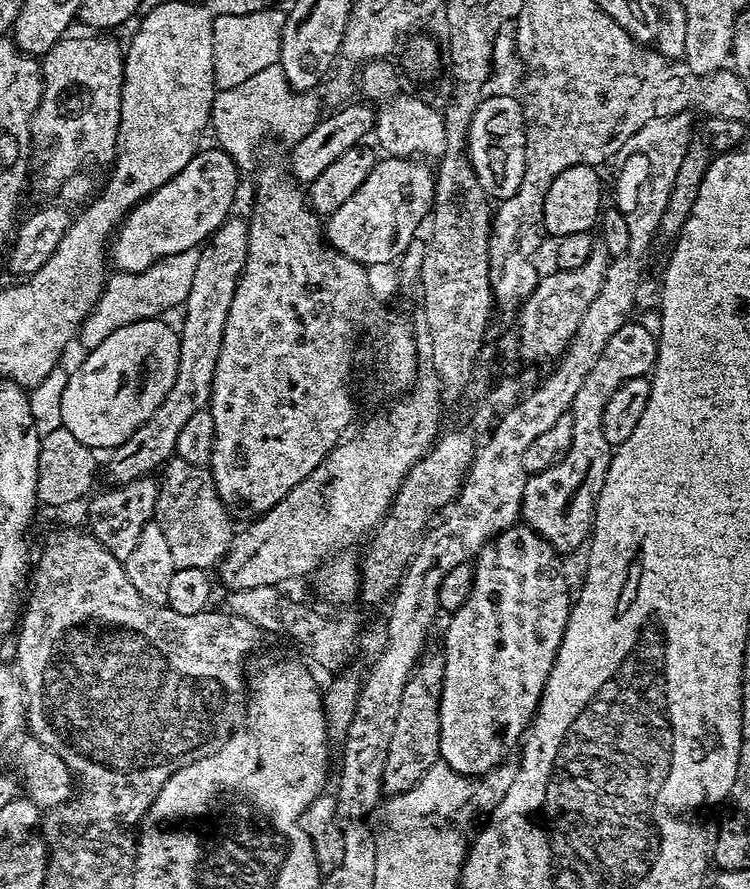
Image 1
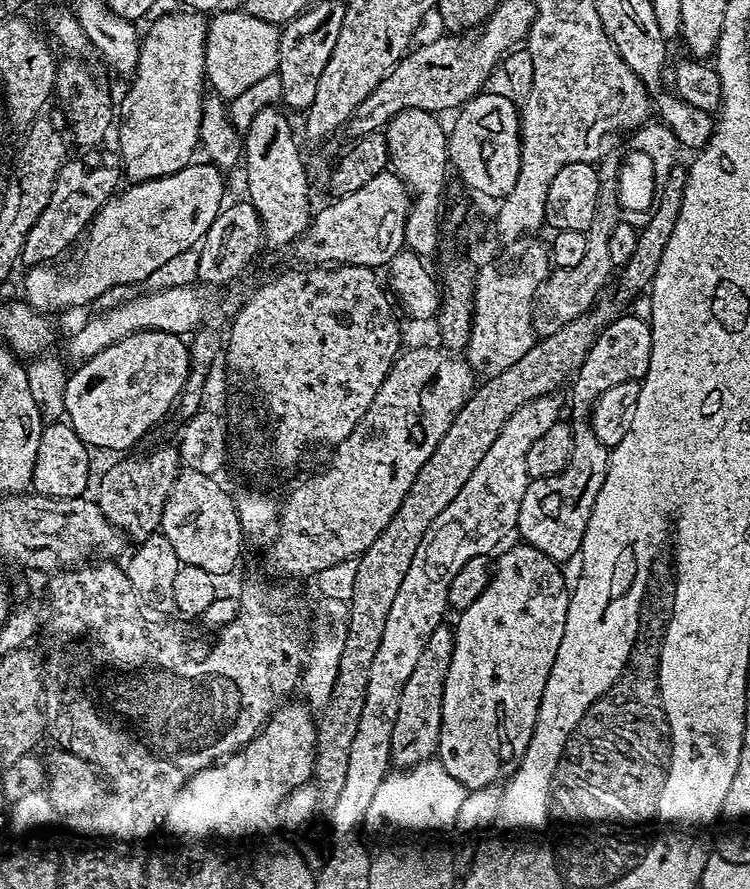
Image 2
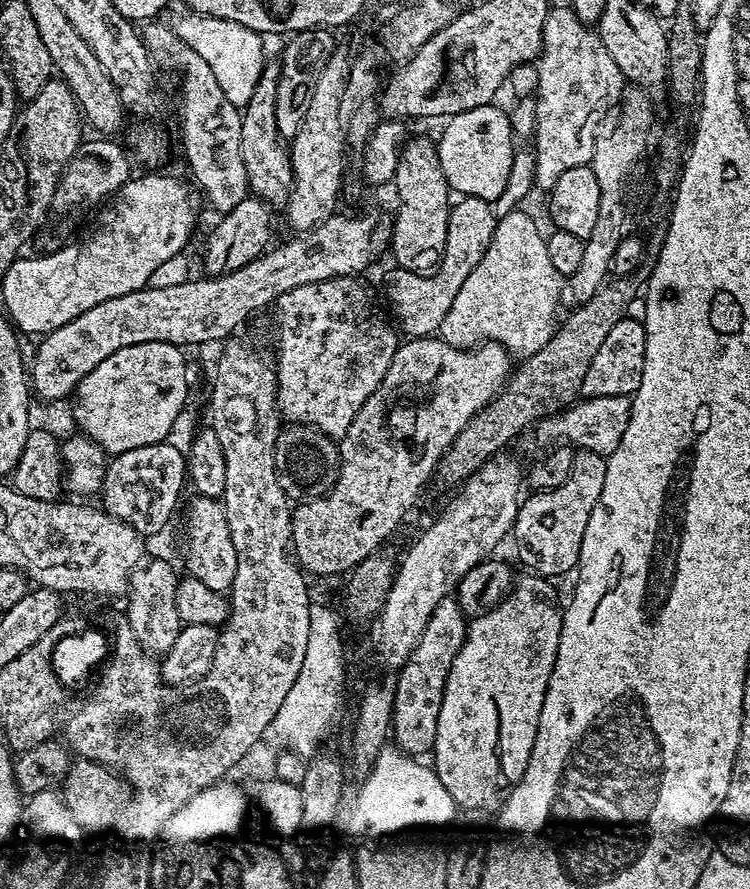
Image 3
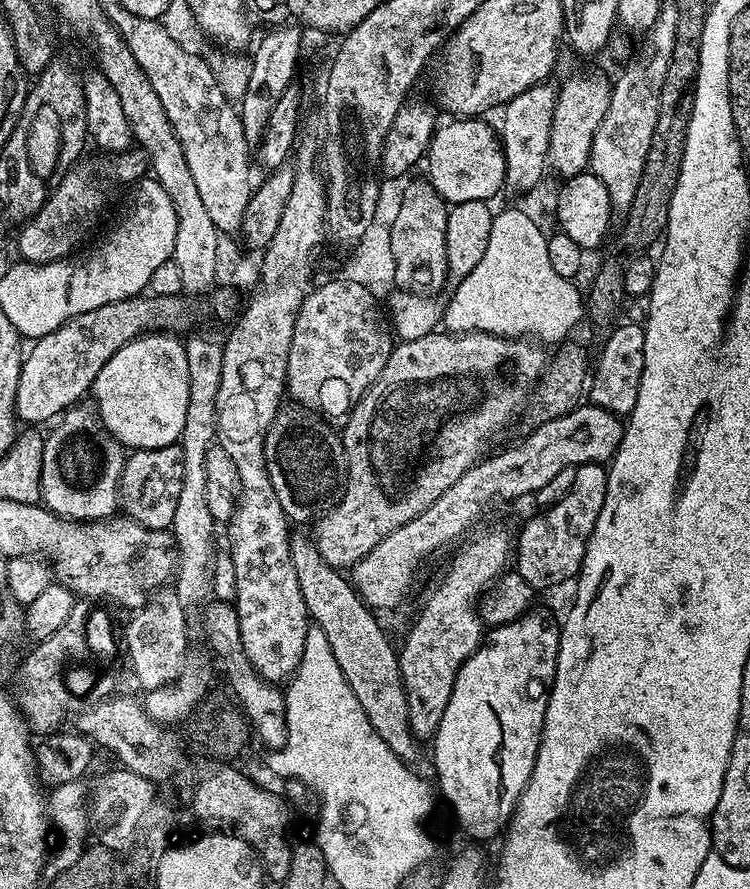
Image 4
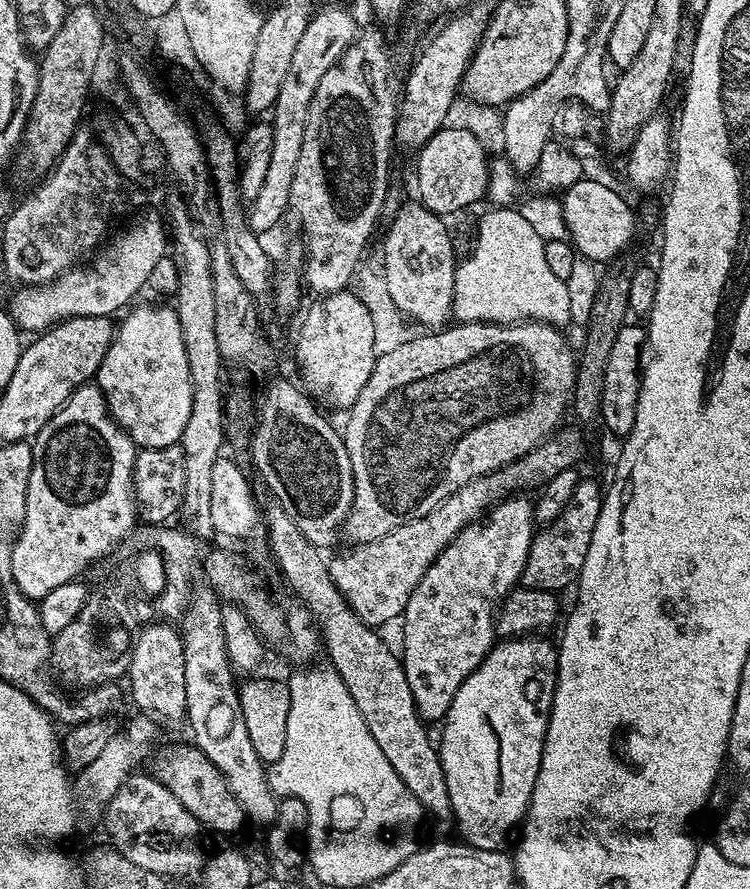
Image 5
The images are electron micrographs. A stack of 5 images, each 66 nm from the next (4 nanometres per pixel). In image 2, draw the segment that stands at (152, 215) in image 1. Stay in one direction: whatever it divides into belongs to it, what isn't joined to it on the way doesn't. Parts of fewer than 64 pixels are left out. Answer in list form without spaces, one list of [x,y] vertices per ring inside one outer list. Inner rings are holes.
[[[193,162],[169,176],[125,187],[98,210],[83,237],[84,249],[65,276],[52,266],[30,268],[23,273],[23,299],[35,312],[53,314],[83,304],[95,305],[96,299],[111,287],[151,281],[160,266],[184,251],[195,249],[225,207],[223,194],[208,189],[212,172],[213,165]]]

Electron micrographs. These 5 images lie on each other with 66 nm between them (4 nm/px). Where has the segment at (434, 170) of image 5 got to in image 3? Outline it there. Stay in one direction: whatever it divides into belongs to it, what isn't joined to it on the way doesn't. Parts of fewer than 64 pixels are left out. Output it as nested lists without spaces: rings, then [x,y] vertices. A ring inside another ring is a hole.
[[[483,104],[474,110],[449,117],[437,139],[439,161],[451,191],[463,197],[478,197],[489,202],[496,200],[506,188],[510,176],[516,137],[510,115],[496,104]]]

